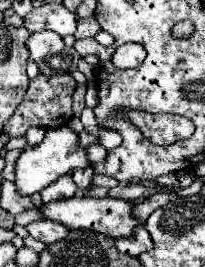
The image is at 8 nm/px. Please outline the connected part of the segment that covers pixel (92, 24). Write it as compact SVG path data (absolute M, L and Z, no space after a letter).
M92 16L92 18L84 18L84 20L78 20L78 30L74 34L74 38L92 38L100 32L100 24L98 20Z

